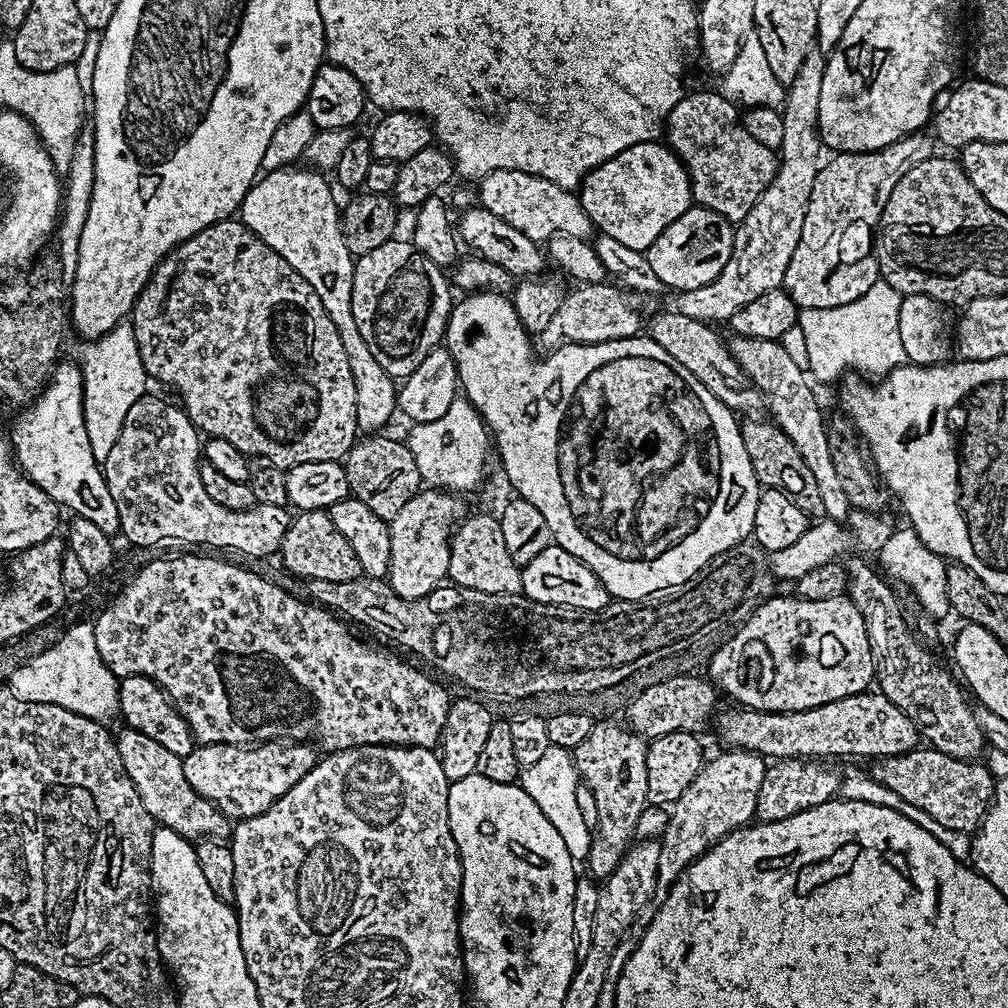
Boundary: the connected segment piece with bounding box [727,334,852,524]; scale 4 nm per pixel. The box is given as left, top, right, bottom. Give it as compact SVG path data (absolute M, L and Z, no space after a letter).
M735 335L727 343L731 356L735 359L743 372L751 378L751 382L760 391L765 409L770 410L773 423L781 429L796 446L804 463L808 465L821 499L826 509L826 518L842 524L852 511L849 498L839 483L838 474L832 456L832 448L829 445L826 420L822 416L822 410L812 392L811 386L806 383L807 375L803 367L799 366L789 350L782 346L783 343L770 339L750 339L748 336Z

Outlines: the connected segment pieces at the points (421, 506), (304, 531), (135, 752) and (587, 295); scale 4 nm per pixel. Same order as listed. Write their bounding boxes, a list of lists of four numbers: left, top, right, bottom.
[[386,490,466,600],[279,511,361,582],[114,726,230,842],[538,283,641,350]]

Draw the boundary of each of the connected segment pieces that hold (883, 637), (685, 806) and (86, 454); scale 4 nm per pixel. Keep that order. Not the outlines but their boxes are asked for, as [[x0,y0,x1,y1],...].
[[846,555,986,760],[660,748,767,873],[10,363,120,537]]

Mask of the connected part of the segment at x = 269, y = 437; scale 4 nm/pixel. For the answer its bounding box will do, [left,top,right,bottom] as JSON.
[130,219,358,470]

